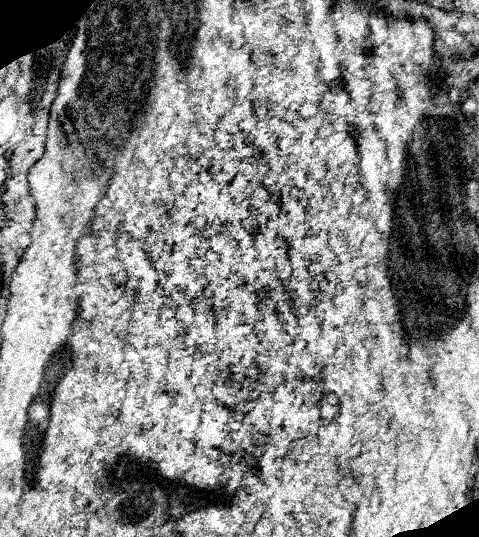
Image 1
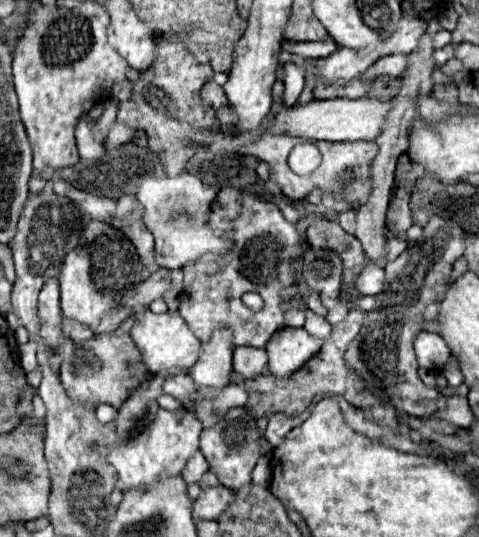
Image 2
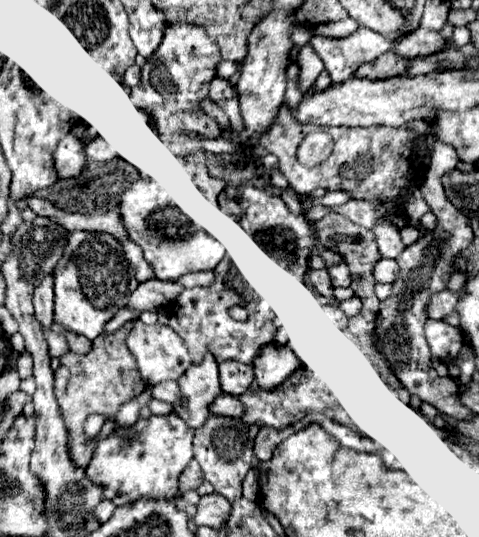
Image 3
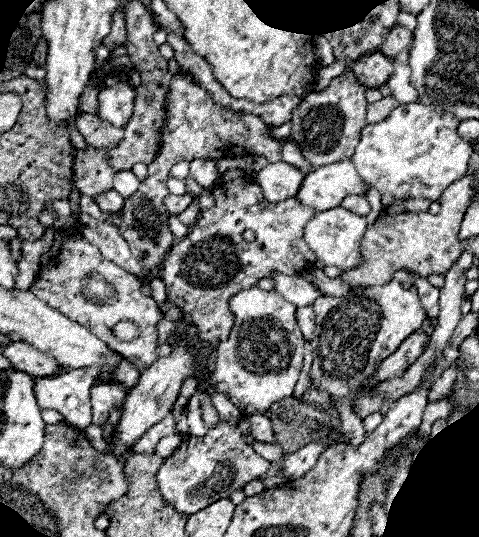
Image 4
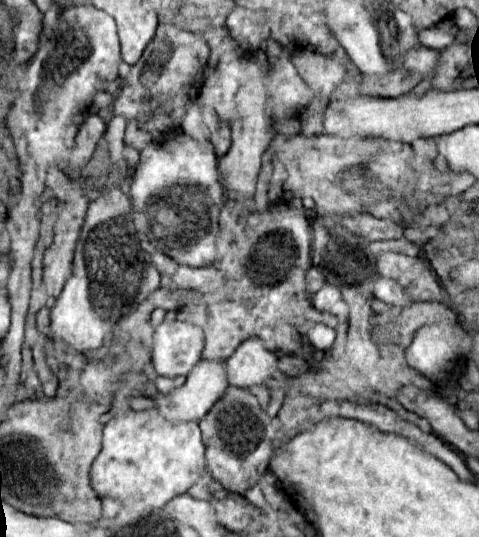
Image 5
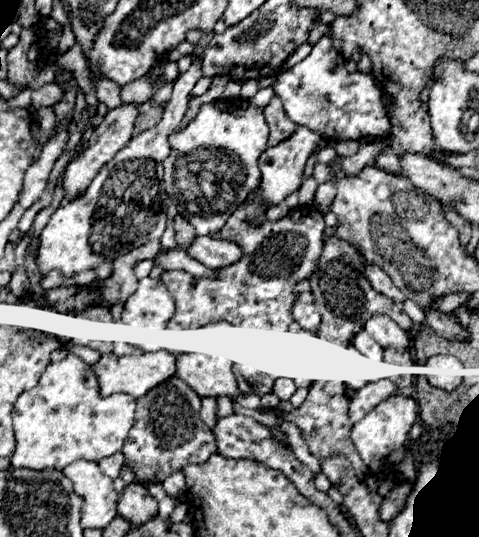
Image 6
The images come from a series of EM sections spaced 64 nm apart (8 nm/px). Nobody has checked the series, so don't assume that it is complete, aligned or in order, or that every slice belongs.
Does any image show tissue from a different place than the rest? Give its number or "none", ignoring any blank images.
1

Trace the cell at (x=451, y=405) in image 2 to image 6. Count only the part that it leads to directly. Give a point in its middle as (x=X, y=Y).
(x=393, y=503)

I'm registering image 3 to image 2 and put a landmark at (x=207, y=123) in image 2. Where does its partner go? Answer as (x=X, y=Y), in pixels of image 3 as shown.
(x=215, y=115)

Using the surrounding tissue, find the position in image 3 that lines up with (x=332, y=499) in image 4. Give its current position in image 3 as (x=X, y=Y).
(x=20, y=138)

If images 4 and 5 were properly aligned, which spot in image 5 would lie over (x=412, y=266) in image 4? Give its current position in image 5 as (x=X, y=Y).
(x=92, y=358)

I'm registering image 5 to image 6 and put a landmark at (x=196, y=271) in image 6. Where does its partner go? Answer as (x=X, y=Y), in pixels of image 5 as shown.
(x=206, y=301)

